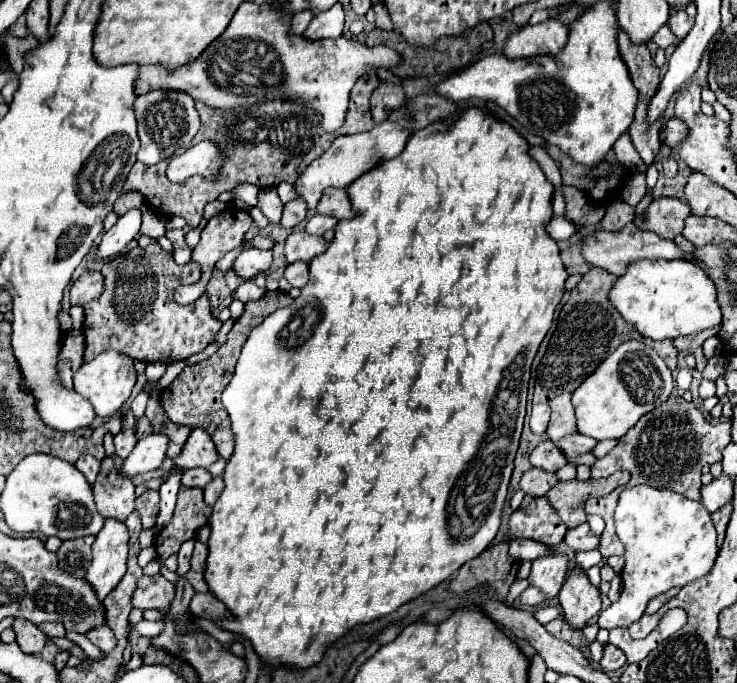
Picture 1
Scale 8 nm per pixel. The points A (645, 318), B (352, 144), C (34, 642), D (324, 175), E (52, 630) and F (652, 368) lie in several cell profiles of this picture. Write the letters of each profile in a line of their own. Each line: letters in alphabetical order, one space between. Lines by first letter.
A
B D
C
E
F

